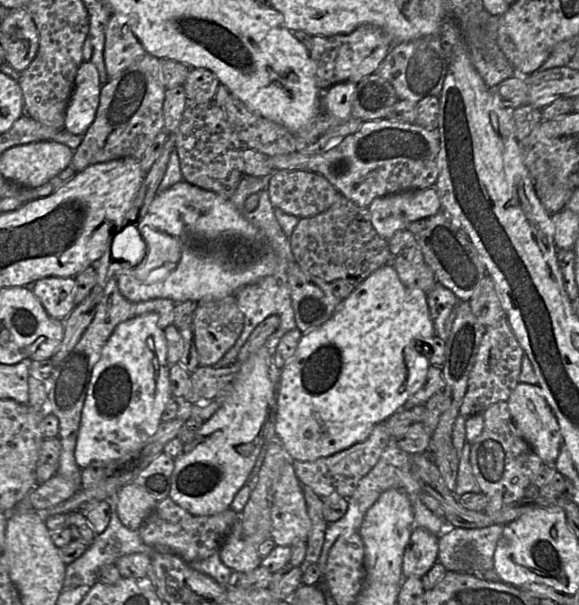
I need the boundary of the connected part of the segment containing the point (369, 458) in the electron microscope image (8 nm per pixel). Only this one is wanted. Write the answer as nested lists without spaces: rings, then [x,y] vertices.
[[[380,423],[364,441],[345,450],[315,461],[294,461],[295,474],[302,486],[310,487],[321,498],[340,495],[348,499],[360,480],[375,466],[390,437],[386,423]]]

